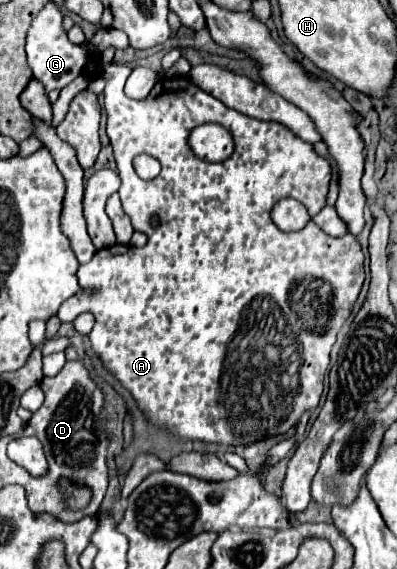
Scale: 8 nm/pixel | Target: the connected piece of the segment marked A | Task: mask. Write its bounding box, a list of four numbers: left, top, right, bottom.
[58,63,364,445]

